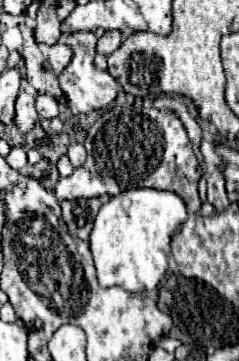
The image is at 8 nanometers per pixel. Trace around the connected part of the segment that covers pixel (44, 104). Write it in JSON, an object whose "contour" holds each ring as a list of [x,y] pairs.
{"contour":[[[36,95],[36,109],[40,117],[46,117],[46,119],[58,117],[58,101],[52,95]]]}

